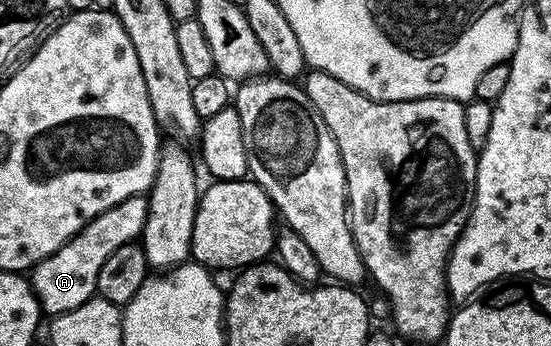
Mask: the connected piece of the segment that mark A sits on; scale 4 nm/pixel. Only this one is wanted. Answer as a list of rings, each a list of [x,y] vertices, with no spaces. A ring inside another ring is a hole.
[[[145,195],[124,198],[124,202],[112,206],[112,210],[104,210],[104,214],[92,218],[92,222],[83,226],[71,240],[64,242],[64,246],[60,246],[56,254],[35,264],[28,279],[39,309],[45,315],[47,312],[47,317],[53,318],[95,299],[100,266],[104,266],[105,260],[116,250],[120,250],[120,246],[133,244],[141,237],[147,218],[148,202]]]

